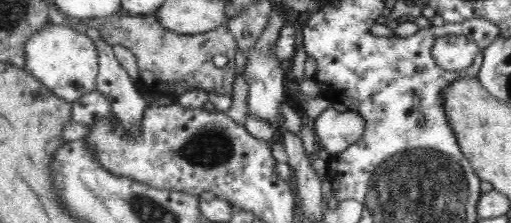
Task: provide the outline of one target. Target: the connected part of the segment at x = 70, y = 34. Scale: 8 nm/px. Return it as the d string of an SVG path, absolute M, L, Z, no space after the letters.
M45 24L39 31L25 43L26 69L39 81L43 82L55 95L61 99L76 102L82 95L95 90L95 82L98 74L98 57L96 43L85 33L77 29L59 24Z

